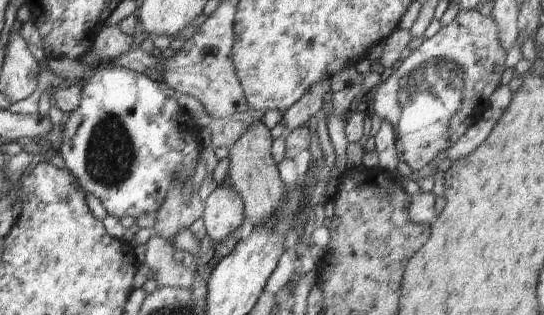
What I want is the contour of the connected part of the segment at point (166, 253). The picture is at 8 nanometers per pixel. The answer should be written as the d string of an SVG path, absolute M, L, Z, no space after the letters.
M153 234L149 241L146 243L147 249L145 251L145 265L147 265L153 272L155 272L154 278L157 280L158 286L171 286L174 288L185 288L192 290L197 284L196 276L194 273L194 267L189 267L187 263L177 264L173 259L175 252L174 247L170 244L169 240L161 237L159 234Z

